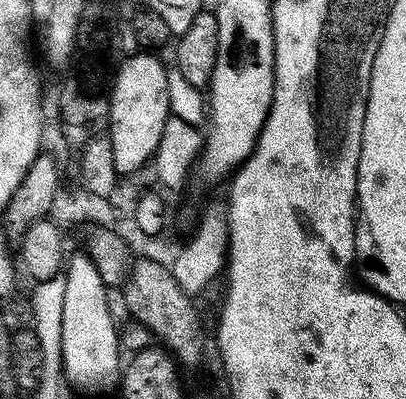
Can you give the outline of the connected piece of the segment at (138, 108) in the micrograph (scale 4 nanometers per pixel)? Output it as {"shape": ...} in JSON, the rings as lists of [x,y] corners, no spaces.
{"shape":[[[147,51],[128,57],[120,64],[113,83],[110,97],[109,136],[115,153],[115,167],[120,176],[125,177],[139,170],[148,160],[156,156],[162,141],[163,127],[169,120],[168,75],[166,64],[162,64]]]}

